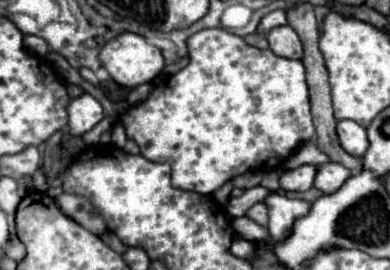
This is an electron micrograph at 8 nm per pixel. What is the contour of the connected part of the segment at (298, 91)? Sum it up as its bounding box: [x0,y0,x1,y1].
[120,29,314,195]

